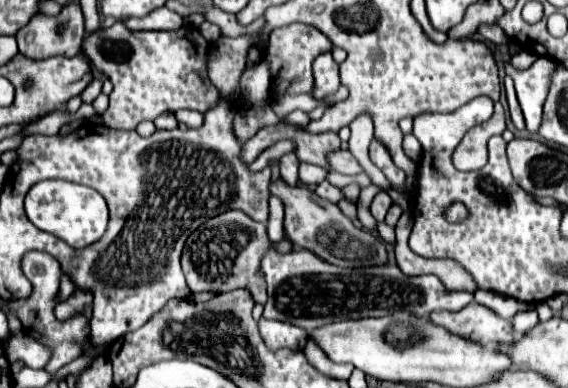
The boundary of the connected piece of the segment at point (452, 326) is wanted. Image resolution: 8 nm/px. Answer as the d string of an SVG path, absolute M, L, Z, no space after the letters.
M475 301L455 313L451 313L451 311L429 313L429 319L435 325L449 329L449 333L469 337L469 341L477 341L481 345L513 341L511 321L499 317L495 311L491 311L485 305L479 305Z

